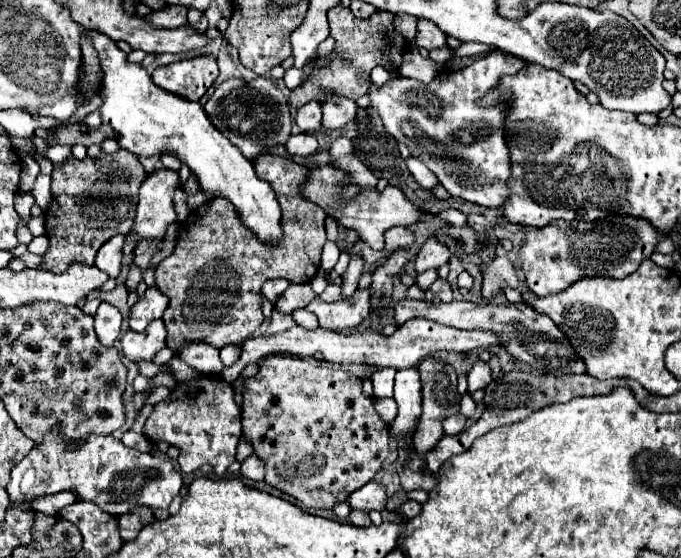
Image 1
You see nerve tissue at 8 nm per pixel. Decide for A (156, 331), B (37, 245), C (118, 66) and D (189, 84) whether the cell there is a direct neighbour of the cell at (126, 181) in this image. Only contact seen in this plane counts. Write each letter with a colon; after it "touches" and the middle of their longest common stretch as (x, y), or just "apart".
A: apart
B: touches (48, 244)
C: touches (129, 152)
D: apart

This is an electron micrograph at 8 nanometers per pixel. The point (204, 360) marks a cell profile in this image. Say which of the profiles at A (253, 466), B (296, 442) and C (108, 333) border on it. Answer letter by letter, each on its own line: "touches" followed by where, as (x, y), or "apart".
A: apart
B: apart
C: apart

